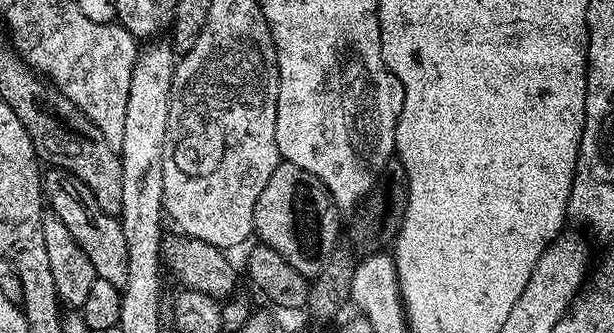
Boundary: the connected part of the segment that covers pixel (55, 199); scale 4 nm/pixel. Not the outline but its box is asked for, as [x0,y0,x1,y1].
[43,169,127,287]

